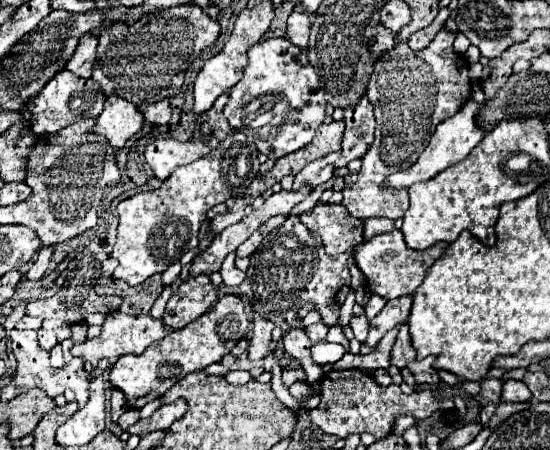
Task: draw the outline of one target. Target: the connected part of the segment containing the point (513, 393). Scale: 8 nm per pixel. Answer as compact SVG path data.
M516 380L504 382L504 390L502 390L504 402L526 402L530 398L532 398L532 394L530 394L528 386L524 386L524 382L516 382Z

